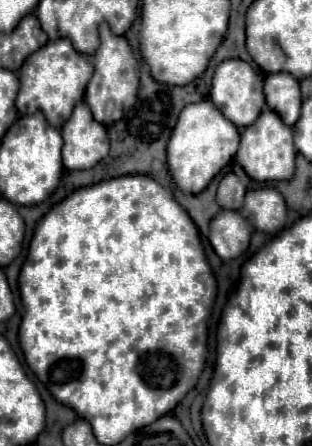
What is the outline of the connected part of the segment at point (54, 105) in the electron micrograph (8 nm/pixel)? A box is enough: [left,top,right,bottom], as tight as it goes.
[16,38,92,128]

